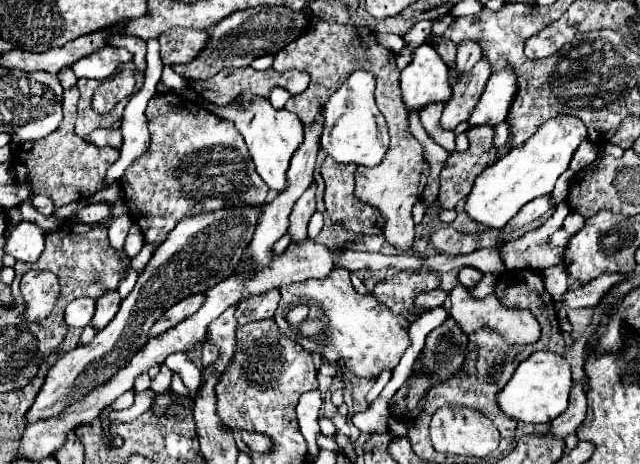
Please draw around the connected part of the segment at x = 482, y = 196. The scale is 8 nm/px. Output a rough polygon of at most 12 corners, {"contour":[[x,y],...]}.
{"contour":[[549,118],[475,178],[475,222],[505,226],[553,190],[587,128]]}

